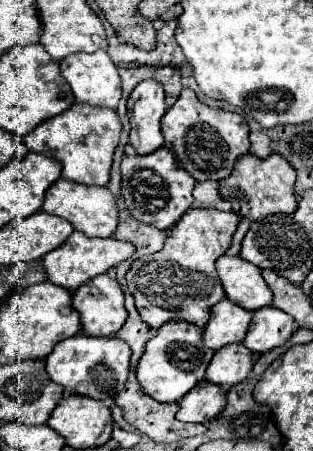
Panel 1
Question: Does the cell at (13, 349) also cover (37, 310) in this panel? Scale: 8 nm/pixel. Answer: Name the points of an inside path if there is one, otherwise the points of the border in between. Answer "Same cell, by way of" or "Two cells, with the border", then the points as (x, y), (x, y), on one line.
Same cell, by way of (24, 326)

